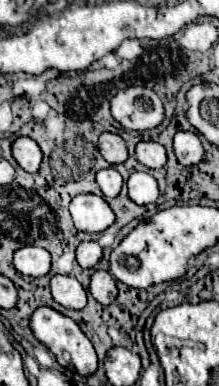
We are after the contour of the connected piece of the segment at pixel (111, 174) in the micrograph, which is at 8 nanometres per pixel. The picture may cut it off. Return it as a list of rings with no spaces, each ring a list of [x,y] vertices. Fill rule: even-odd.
[[[103,168],[95,174],[95,182],[99,184],[103,196],[107,198],[115,198],[123,186],[123,178],[115,168]]]

